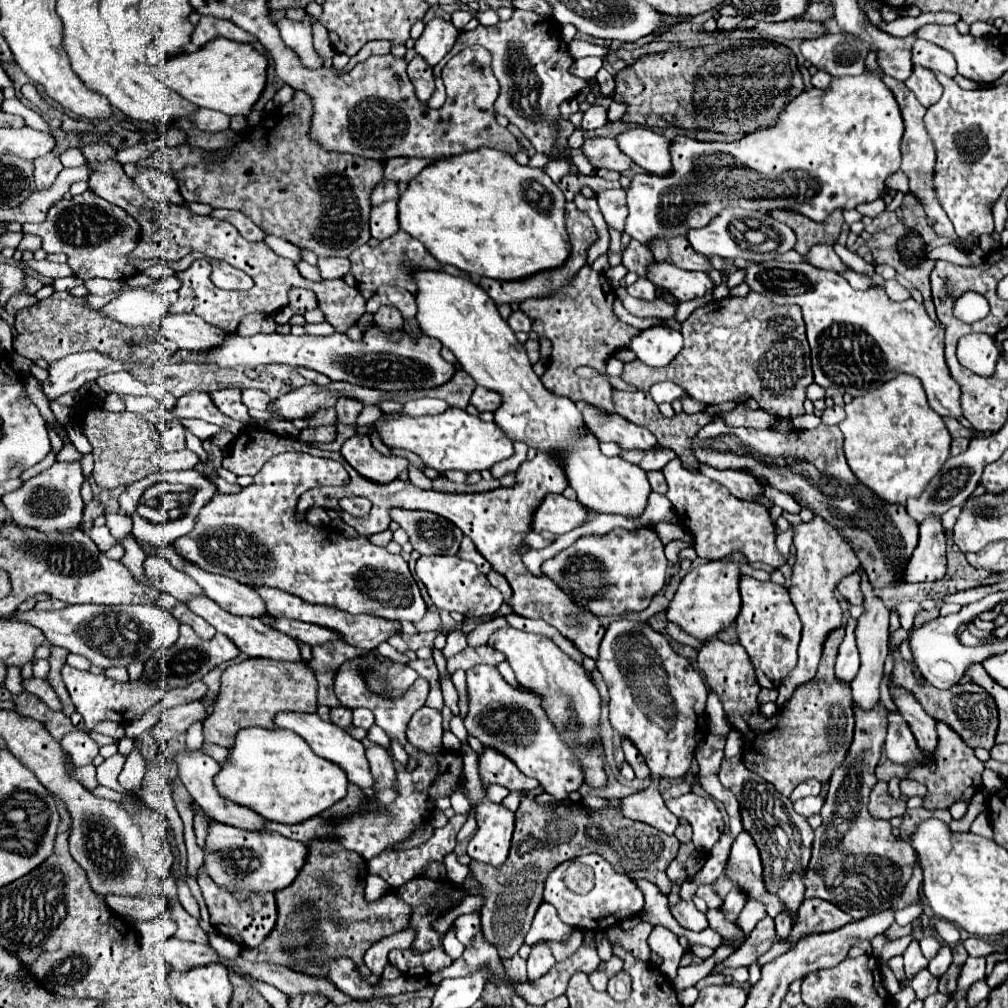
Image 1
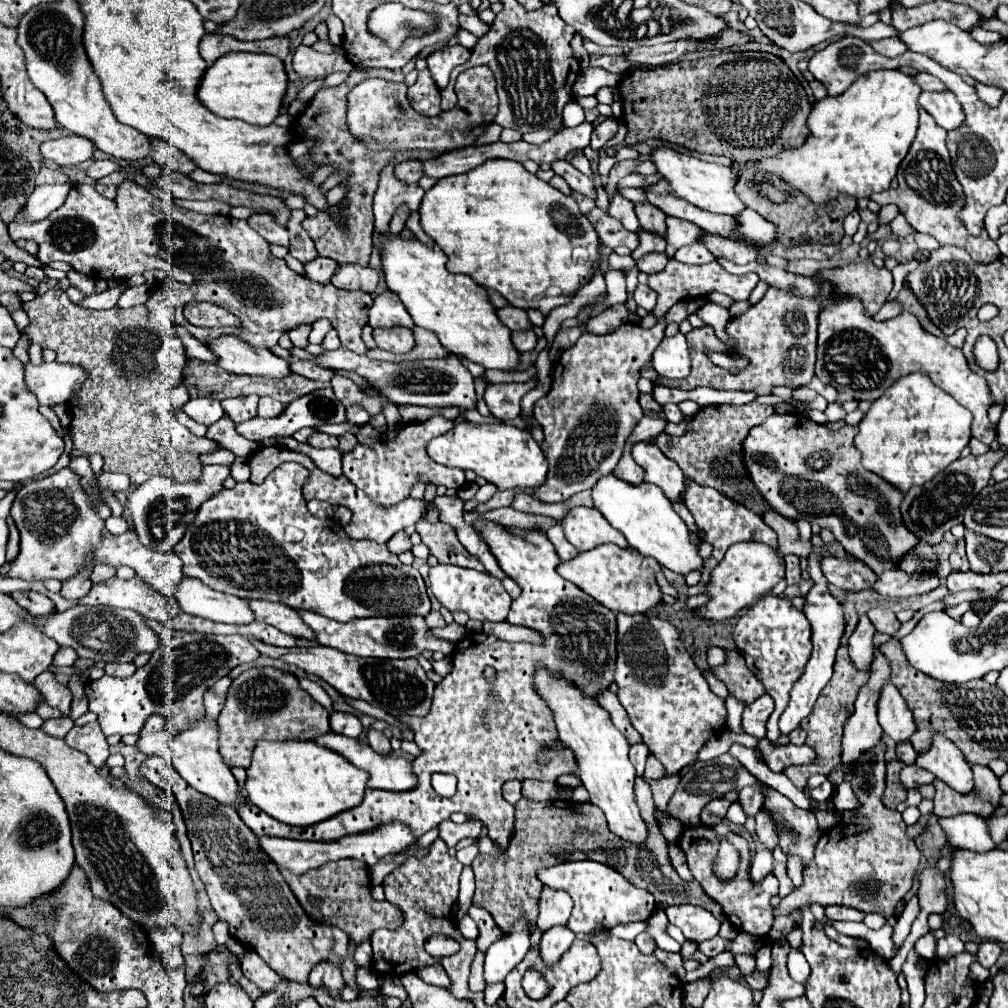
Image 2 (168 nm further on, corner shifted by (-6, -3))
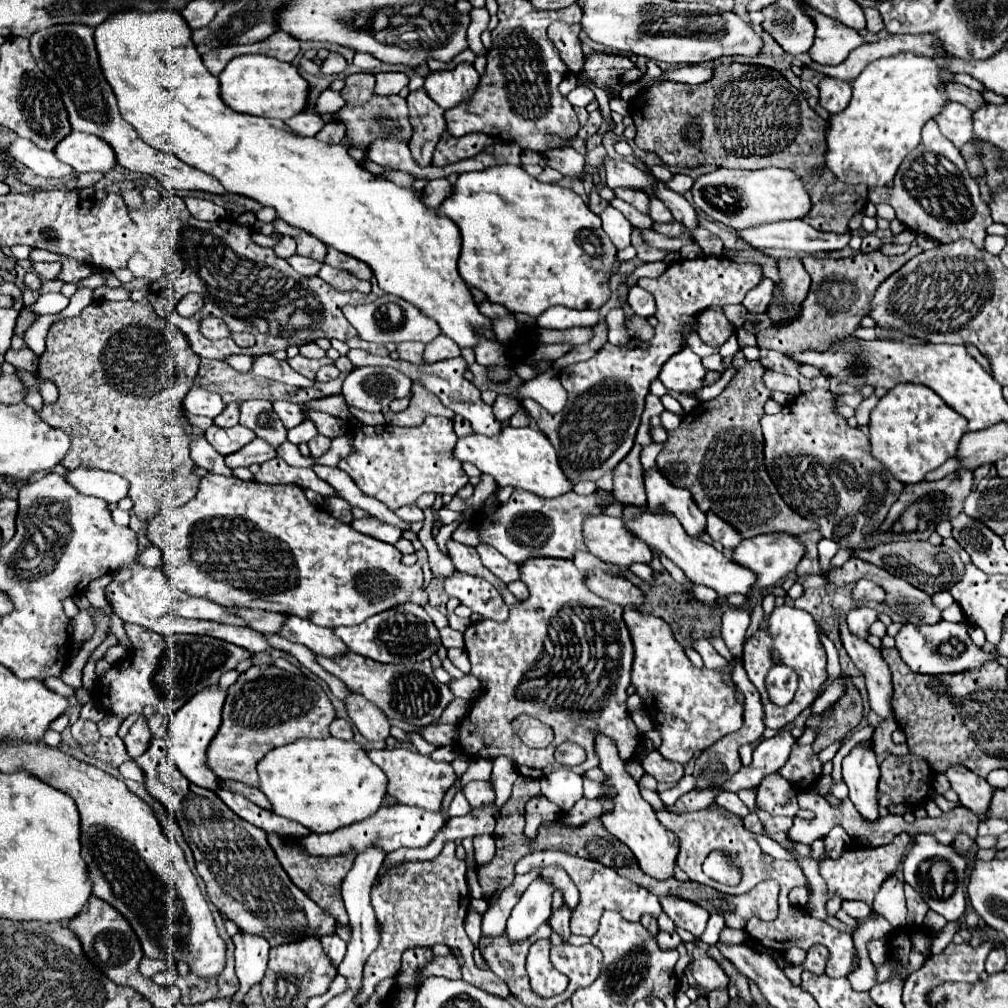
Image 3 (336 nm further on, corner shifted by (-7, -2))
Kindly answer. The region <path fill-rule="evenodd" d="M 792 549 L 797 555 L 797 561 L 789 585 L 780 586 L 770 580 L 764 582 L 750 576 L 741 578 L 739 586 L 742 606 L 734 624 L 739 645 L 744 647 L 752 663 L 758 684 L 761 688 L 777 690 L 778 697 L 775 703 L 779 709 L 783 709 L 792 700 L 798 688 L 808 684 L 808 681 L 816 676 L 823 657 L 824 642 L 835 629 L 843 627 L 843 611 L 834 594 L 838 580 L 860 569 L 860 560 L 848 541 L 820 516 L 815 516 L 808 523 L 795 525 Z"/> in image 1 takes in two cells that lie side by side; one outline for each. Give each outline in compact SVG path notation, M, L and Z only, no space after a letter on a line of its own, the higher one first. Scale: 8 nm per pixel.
M815 516L808 523L802 522L795 525L792 549L797 555L797 561L795 561L796 564L794 564L788 588L791 601L798 612L803 628L798 648L797 665L786 677L780 680L777 689L778 697L775 703L779 709L783 709L792 700L798 688L808 684L808 681L816 676L821 657L823 657L824 642L827 641L827 637L831 636L832 632L835 632L835 629L843 627L843 611L834 594L838 580L860 569L860 560L854 554L848 541L844 540L836 528L832 528L832 525L820 516Z
M743 576L739 586L742 606L734 624L739 645L744 647L761 688L777 690L780 680L797 665L803 624L791 601L788 585Z

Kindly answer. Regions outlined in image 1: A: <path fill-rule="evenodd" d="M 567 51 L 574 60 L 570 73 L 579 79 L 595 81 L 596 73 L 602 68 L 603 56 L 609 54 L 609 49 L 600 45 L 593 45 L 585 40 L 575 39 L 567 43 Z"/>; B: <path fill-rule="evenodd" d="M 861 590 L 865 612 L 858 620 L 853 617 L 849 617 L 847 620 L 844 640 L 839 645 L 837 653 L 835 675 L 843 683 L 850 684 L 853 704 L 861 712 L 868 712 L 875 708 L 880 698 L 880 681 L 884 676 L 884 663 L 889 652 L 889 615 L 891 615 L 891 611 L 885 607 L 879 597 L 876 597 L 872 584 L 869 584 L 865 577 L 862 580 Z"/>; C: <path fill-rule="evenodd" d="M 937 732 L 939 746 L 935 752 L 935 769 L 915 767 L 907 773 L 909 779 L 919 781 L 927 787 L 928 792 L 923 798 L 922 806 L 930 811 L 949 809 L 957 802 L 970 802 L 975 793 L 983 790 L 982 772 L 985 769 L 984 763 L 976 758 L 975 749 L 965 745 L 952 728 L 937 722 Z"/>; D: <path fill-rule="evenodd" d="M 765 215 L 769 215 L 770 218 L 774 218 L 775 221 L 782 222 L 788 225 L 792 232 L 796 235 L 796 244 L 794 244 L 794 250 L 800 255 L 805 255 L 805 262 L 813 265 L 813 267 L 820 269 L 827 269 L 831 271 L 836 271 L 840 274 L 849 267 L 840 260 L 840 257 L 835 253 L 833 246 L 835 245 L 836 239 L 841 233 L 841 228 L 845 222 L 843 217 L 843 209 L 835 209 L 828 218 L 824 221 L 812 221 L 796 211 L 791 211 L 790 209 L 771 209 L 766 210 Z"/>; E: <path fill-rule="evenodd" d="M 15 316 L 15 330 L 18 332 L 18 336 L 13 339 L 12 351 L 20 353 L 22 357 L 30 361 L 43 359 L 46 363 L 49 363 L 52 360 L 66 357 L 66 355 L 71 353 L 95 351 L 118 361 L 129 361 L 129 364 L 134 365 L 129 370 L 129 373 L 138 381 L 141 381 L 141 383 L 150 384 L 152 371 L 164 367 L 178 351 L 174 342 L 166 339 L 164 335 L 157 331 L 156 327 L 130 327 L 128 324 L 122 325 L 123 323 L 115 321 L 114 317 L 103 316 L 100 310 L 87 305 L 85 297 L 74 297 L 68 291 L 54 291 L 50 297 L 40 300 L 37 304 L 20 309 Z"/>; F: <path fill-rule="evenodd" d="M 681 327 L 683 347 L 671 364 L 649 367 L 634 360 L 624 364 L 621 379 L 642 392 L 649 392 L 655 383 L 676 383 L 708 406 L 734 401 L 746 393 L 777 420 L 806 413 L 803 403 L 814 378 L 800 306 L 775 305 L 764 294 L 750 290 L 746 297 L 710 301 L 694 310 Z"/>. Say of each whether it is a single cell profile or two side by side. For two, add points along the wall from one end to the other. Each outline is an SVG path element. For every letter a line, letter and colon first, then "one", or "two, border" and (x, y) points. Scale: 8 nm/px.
A: two, border (602, 57), (587, 55), (574, 60)
B: two, border (857, 620), (854, 638), (860, 663), (850, 684)
C: one
D: two, border (832, 246), (827, 243), (818, 243), (806, 255)
E: one
F: one

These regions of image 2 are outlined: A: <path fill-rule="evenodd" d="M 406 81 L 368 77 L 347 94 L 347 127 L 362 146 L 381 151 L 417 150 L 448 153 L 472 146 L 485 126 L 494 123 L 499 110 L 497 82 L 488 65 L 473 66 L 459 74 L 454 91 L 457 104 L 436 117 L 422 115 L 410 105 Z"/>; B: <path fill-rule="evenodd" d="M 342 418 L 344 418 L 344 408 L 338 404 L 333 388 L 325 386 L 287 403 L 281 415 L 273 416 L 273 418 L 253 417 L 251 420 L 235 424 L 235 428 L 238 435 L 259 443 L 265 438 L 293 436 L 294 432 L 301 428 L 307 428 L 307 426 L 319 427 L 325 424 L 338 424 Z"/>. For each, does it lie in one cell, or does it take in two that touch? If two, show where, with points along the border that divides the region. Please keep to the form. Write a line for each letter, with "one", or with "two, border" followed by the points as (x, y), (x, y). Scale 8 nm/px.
A: one
B: one

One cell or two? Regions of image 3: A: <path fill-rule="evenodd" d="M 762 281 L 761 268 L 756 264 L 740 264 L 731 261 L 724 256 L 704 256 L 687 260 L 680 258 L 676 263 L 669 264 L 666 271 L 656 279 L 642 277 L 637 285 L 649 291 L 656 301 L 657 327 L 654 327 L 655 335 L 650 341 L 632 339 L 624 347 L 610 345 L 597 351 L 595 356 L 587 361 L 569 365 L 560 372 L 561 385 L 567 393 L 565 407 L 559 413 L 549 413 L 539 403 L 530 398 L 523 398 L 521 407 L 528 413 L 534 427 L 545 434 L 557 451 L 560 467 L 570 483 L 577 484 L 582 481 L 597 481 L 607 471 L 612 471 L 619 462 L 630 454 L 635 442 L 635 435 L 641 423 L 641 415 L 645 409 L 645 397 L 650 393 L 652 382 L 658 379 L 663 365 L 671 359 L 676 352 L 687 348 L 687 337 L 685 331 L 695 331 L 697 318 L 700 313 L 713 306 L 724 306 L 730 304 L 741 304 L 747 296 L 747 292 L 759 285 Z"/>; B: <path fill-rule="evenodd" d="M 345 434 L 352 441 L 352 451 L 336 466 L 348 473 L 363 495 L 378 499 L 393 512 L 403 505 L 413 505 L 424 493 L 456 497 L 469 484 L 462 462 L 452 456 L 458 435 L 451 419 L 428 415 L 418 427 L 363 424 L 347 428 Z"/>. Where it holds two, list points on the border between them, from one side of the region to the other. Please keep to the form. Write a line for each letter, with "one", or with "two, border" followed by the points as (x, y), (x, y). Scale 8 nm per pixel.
A: one
B: one

